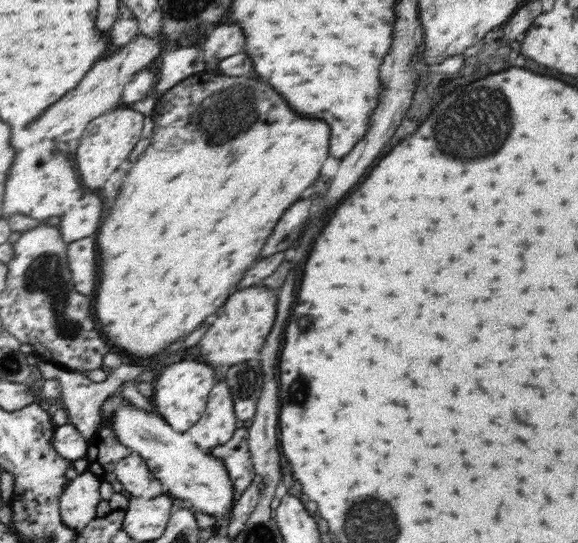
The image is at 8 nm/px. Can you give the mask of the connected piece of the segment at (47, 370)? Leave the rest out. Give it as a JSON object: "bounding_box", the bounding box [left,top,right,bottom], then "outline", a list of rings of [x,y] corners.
{"bounding_box":[36,362,147,440],"outline":[[[40,362],[36,364],[44,380],[57,379],[62,388],[64,408],[68,414],[68,422],[75,425],[83,437],[89,440],[101,424],[101,406],[107,396],[111,396],[128,380],[136,380],[140,374],[147,370],[147,364],[125,362],[110,371],[110,375],[103,382],[95,382],[85,377],[78,370],[69,370],[53,362]]]}

